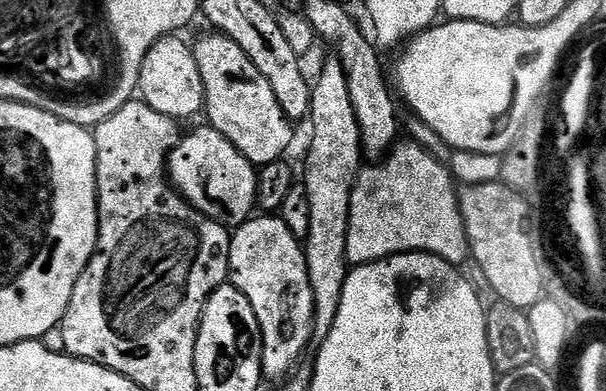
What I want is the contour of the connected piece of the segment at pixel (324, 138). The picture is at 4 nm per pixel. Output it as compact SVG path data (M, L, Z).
M332 59L322 66L321 73L317 76L317 84L315 80L311 88L309 115L311 140L307 148L303 181L301 181L307 194L308 209L310 211L308 234L304 237L303 247L314 299L313 328L321 336L326 334L333 325L335 314L338 313L339 298L342 296L342 286L345 285L345 279L349 273L346 236L349 229L350 194L353 192L353 185L356 183L363 162L361 131L358 128L358 120L355 118L354 107L351 106L345 71L340 59Z

